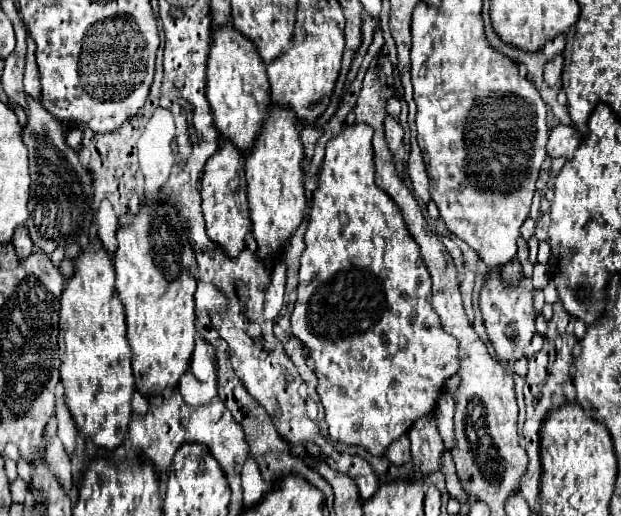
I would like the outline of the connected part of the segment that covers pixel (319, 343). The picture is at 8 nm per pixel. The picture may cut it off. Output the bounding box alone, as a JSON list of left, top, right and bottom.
[291,124,457,456]

